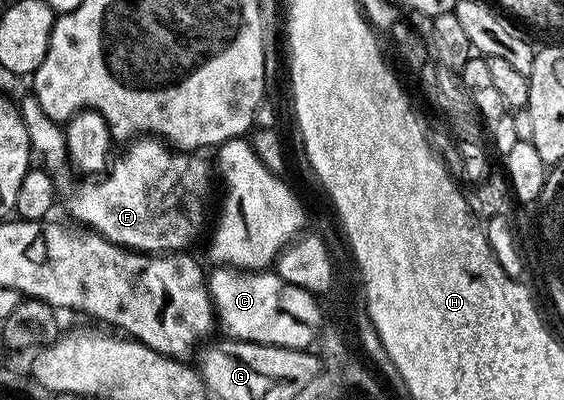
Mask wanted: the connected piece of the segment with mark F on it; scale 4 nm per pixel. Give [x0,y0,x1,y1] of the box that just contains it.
[68,137,214,253]

